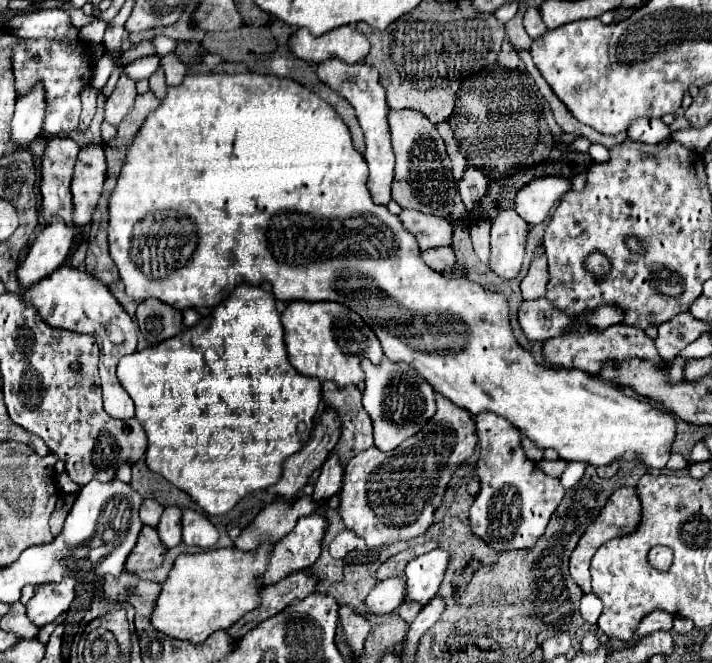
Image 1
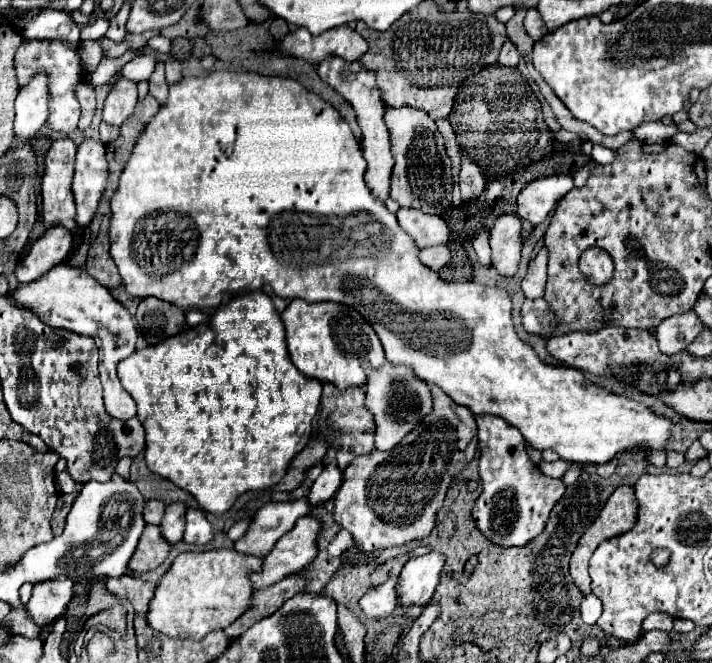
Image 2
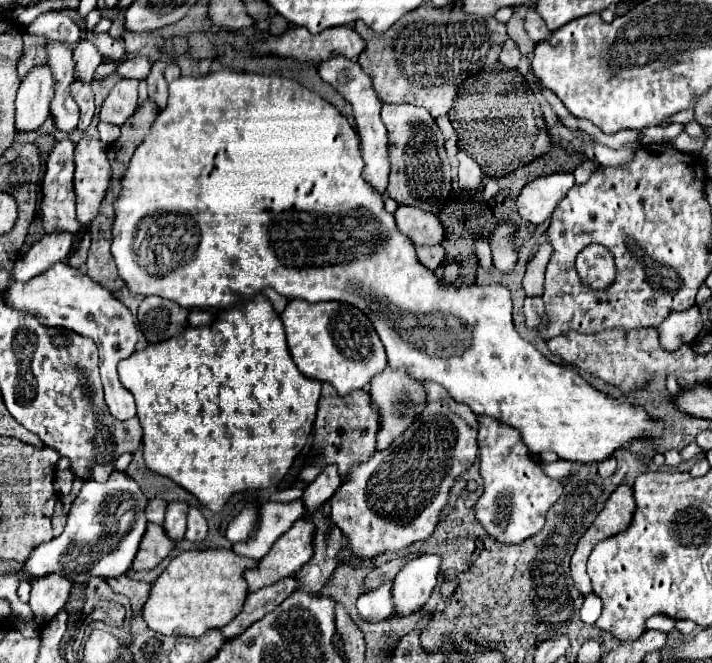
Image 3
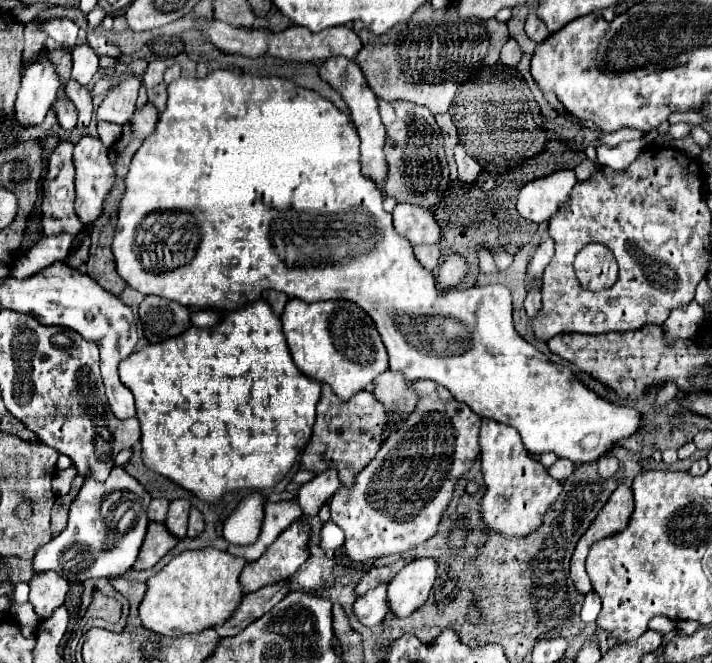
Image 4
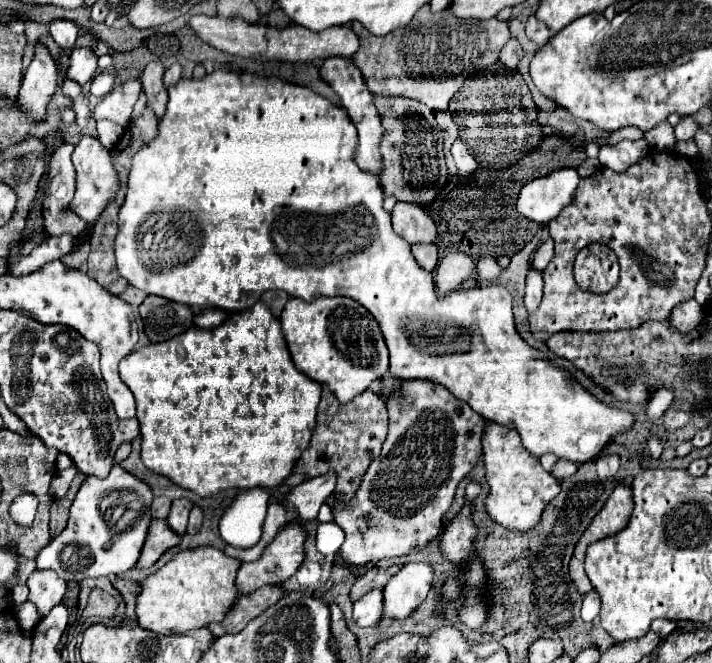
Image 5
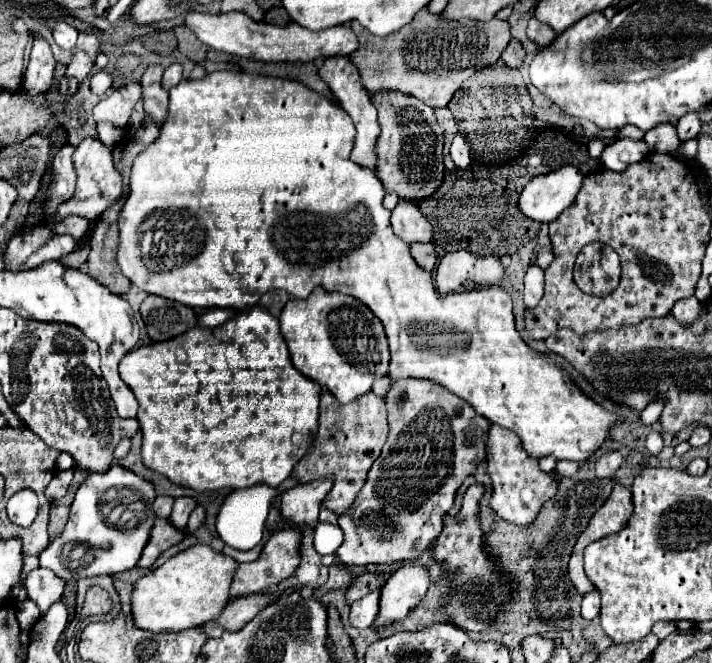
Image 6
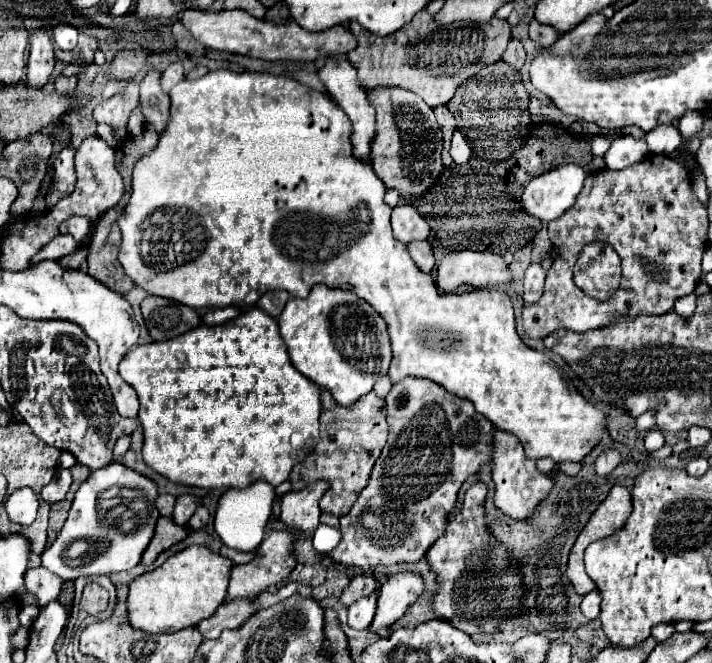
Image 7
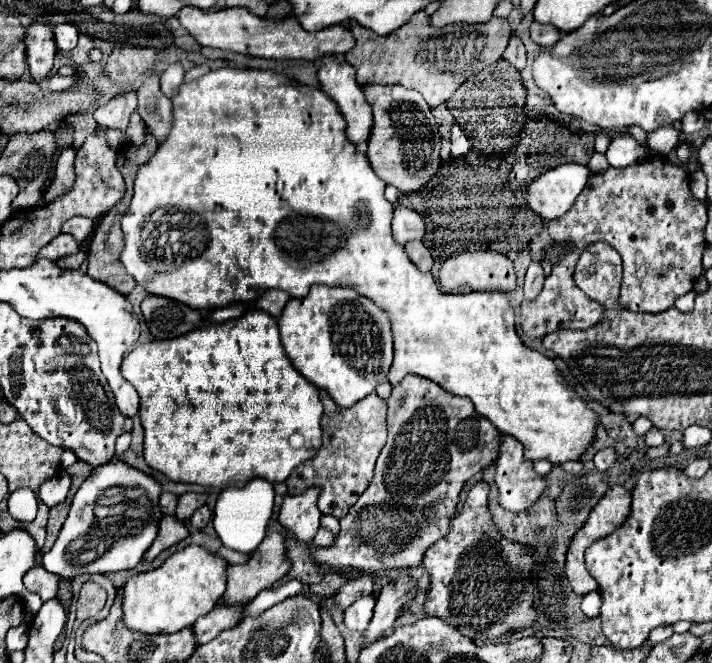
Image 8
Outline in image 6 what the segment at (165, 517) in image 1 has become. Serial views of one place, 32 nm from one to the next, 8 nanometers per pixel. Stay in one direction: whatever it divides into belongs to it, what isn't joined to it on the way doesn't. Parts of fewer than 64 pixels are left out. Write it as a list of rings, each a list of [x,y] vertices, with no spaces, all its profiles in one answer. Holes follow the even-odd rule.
[[[176,498],[174,500],[174,508],[172,508],[172,514],[170,514],[170,524],[178,530],[186,530],[186,522],[188,522],[188,516],[190,512],[194,510],[196,506],[196,500],[194,498]]]

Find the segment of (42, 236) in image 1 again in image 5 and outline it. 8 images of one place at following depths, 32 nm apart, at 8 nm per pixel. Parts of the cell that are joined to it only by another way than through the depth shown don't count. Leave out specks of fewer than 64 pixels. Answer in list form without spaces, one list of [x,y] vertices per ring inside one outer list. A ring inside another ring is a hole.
[[[70,234],[50,236],[38,248],[34,248],[24,260],[14,264],[14,268],[10,268],[10,272],[14,272],[14,276],[24,276],[24,274],[36,272],[44,264],[60,260],[62,256],[72,252],[72,246],[74,246],[74,238]]]

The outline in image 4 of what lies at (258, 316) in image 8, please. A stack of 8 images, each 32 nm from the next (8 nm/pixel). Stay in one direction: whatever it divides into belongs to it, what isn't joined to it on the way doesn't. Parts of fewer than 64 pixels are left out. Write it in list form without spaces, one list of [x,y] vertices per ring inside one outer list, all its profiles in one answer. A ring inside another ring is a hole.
[[[260,298],[252,304],[246,304],[234,312],[224,312],[220,322],[210,326],[210,328],[190,326],[180,336],[174,336],[174,338],[158,342],[158,344],[148,344],[142,350],[124,358],[118,366],[118,370],[120,370],[122,384],[136,398],[136,410],[138,410],[136,418],[140,420],[140,428],[142,428],[142,440],[140,442],[142,442],[142,460],[144,460],[146,468],[170,478],[172,482],[190,490],[194,496],[208,502],[210,506],[216,506],[220,502],[220,498],[232,490],[266,490],[266,488],[276,486],[292,470],[296,458],[300,456],[300,452],[304,450],[304,446],[308,444],[310,436],[312,436],[312,426],[314,426],[314,418],[316,418],[316,404],[320,400],[320,382],[304,376],[296,368],[296,364],[290,356],[284,332],[282,332],[280,318],[272,312],[270,304],[264,298]]]

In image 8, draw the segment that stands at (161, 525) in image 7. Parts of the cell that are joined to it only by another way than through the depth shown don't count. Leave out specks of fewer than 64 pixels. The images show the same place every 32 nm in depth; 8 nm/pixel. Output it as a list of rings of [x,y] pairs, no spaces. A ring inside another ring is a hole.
[[[164,516],[160,520],[158,526],[158,536],[154,540],[154,544],[148,548],[148,552],[144,554],[144,562],[152,562],[162,550],[170,548],[172,544],[178,544],[180,540],[184,540],[188,536],[188,528],[186,524],[174,520],[174,516]]]

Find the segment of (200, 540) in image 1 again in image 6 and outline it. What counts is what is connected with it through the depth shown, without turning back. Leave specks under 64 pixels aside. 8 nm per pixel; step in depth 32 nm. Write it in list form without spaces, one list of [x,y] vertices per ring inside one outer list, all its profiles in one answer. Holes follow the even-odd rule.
[[[196,506],[194,508],[194,512],[190,514],[190,520],[188,520],[188,532],[190,534],[194,534],[200,526],[202,526],[202,522],[204,522],[204,518],[206,518],[206,512],[204,512],[204,508],[202,506]]]

